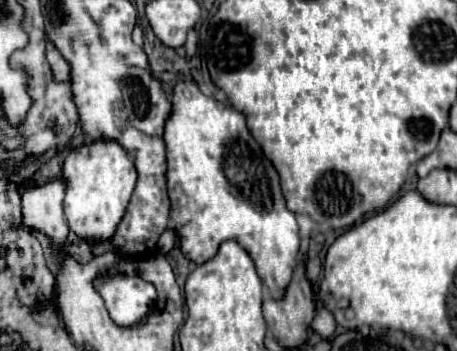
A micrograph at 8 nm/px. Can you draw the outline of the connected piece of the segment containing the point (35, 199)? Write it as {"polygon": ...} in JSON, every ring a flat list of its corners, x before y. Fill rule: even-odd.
{"polygon":[[55,180,39,188,29,188,21,202,23,222,47,234,55,244,65,244,69,232,63,216,63,194,63,180]]}

